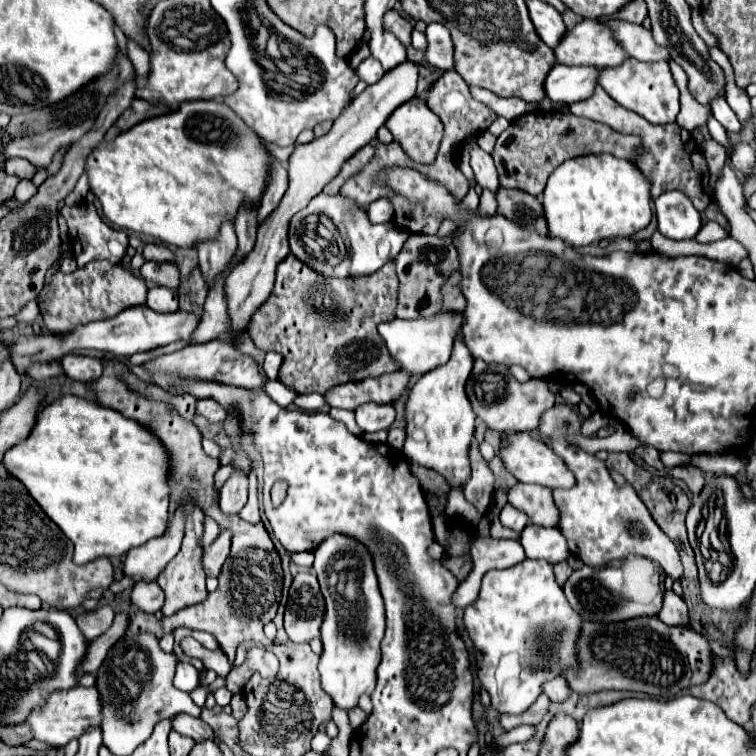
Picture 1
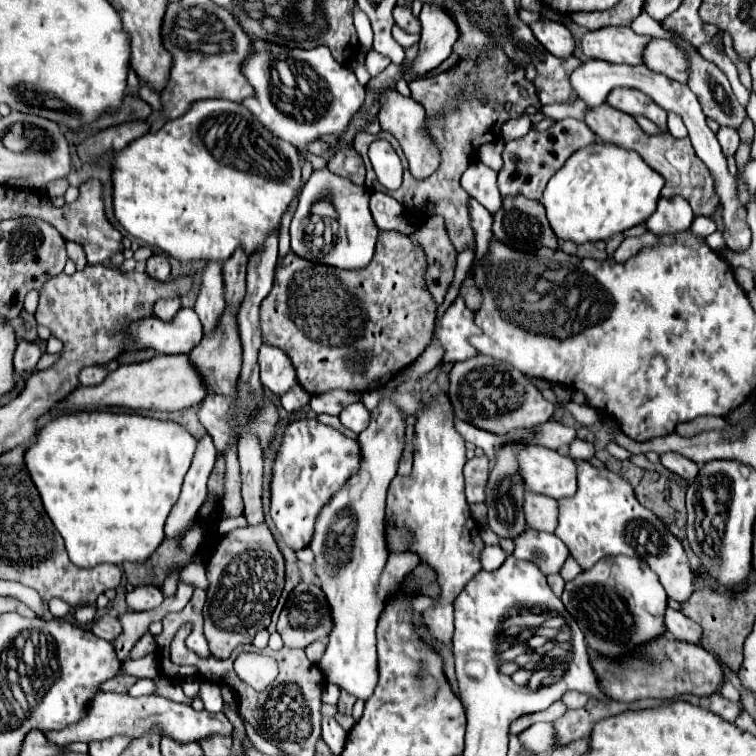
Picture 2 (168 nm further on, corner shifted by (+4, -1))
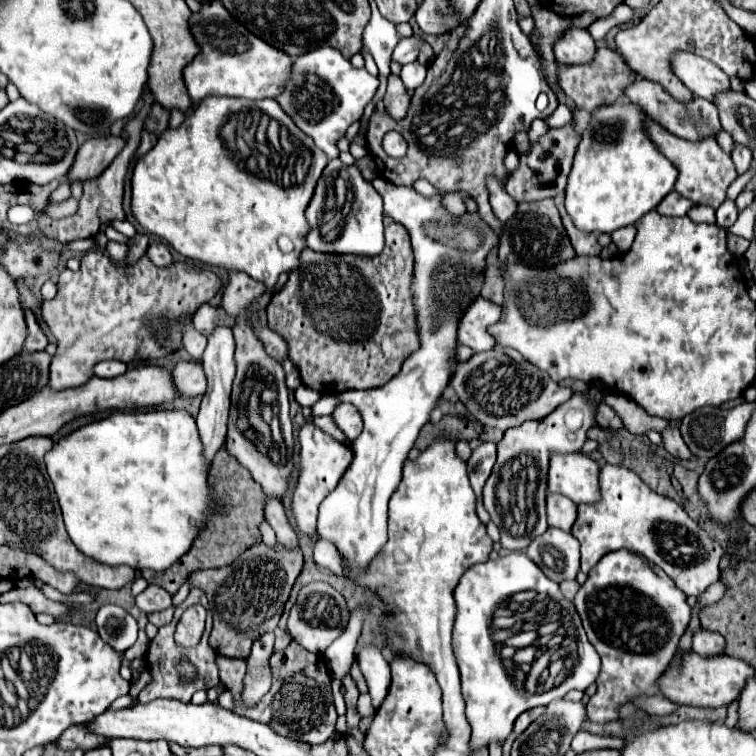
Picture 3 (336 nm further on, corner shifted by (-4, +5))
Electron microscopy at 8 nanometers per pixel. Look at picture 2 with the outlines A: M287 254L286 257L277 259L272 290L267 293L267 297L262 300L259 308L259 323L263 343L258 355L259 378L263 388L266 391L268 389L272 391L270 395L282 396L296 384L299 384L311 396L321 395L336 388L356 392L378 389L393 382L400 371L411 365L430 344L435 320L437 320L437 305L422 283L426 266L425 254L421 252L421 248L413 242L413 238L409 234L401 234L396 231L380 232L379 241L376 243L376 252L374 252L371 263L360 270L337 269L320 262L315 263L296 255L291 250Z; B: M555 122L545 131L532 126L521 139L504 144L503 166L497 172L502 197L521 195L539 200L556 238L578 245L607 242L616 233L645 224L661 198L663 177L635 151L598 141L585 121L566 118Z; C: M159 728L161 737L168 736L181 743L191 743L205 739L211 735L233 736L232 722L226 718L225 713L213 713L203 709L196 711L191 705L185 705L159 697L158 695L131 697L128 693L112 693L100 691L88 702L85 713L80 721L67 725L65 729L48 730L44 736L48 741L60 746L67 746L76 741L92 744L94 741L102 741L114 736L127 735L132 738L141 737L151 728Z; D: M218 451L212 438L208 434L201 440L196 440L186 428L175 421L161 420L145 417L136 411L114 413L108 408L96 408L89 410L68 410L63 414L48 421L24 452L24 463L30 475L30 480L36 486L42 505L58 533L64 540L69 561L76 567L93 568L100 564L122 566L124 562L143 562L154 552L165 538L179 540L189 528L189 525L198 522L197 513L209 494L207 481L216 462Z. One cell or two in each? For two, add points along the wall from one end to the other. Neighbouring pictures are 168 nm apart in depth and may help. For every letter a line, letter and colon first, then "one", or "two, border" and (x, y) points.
A: two, border (263, 344), (277, 346), (287, 356), (295, 370), (297, 383)
B: two, border (598, 141), (588, 147), (578, 148), (547, 180), (539, 200)
C: one
D: two, border (199, 440), (190, 464), (183, 476), (180, 492), (165, 518), (163, 529), (165, 537)

